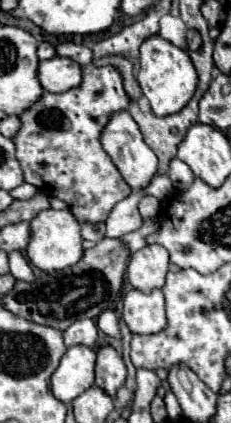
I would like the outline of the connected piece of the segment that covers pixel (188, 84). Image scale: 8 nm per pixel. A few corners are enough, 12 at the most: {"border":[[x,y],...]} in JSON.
{"border":[[160,35],[142,43],[138,83],[156,115],[178,113],[198,75]]}

